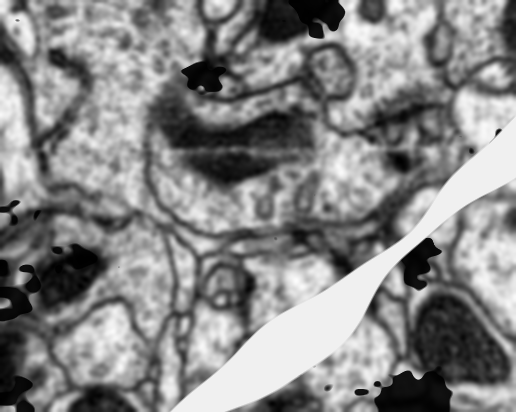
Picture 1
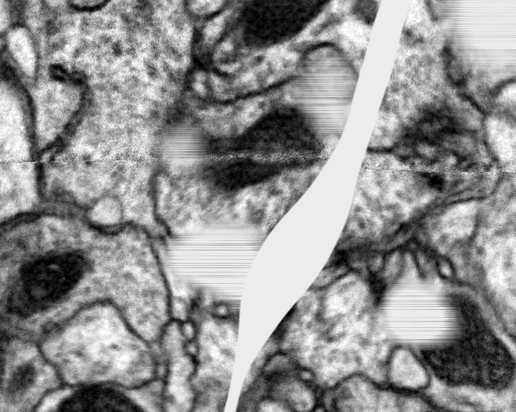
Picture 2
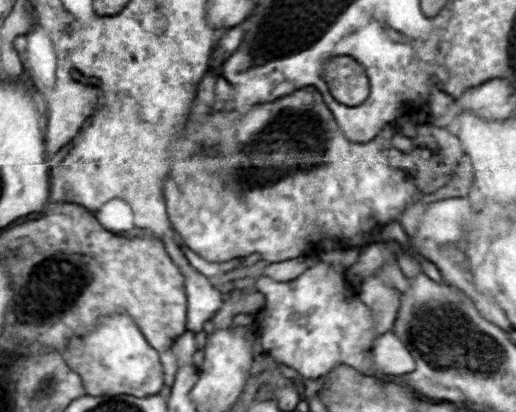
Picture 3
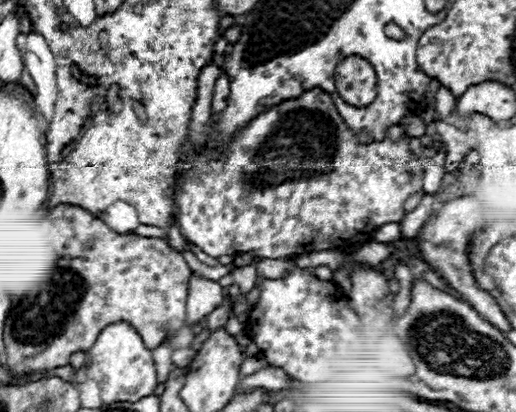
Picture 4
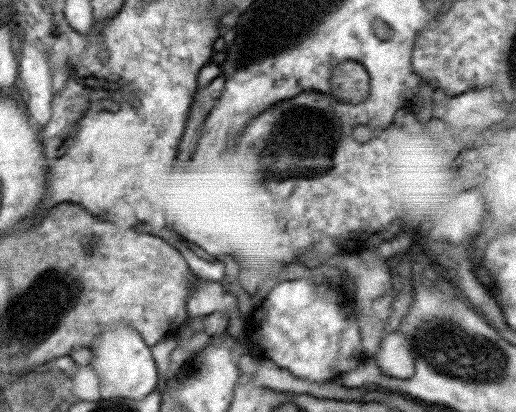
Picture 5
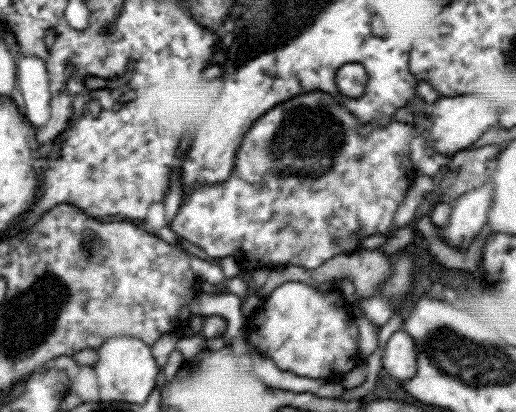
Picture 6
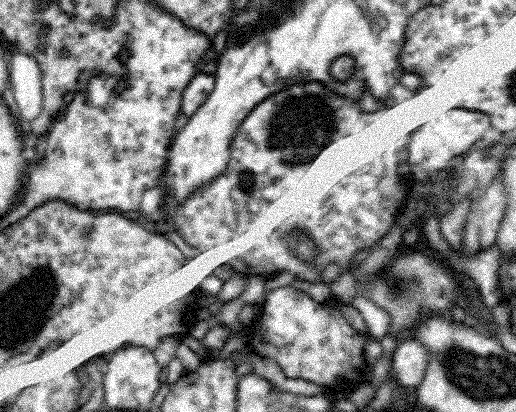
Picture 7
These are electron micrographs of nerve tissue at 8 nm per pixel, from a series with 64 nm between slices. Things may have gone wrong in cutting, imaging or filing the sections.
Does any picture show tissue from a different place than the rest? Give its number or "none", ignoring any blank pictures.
none

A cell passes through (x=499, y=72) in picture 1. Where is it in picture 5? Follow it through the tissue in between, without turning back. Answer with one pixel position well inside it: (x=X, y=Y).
(x=479, y=107)

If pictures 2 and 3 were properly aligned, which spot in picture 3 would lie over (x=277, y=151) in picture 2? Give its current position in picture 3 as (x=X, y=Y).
(x=280, y=154)

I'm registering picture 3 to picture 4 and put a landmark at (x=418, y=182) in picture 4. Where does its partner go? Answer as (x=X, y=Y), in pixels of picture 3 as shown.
(x=413, y=181)

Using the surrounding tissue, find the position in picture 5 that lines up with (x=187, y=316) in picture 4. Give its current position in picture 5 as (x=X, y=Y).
(x=187, y=315)

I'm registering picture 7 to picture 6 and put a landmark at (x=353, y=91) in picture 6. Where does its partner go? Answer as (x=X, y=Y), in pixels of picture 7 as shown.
(x=343, y=81)

